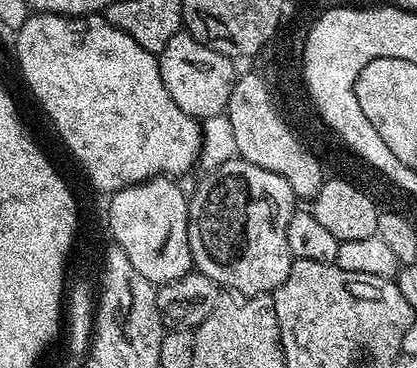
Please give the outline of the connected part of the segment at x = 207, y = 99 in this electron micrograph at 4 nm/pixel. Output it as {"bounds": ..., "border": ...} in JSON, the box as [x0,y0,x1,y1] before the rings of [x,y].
{"bounds":[157,30,235,122],"border":[[[184,30],[176,32],[171,42],[163,46],[157,61],[163,86],[175,106],[201,122],[208,116],[220,116],[226,111],[235,79],[233,64],[234,61],[230,57],[224,56],[219,50],[211,50],[211,46],[199,42]]]}

